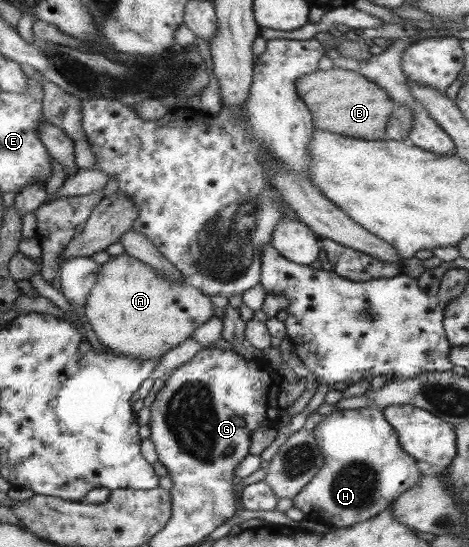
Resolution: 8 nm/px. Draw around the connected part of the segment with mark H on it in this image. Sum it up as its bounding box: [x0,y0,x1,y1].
[292,405,422,529]

